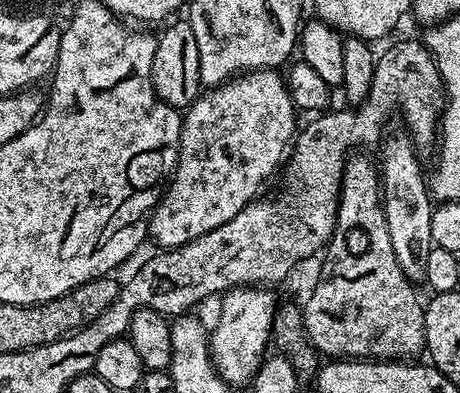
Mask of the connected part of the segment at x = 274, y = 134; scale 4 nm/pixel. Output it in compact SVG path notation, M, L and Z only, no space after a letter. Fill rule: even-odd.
M276 68L270 70L253 70L243 76L237 77L235 80L229 81L219 88L205 89L200 97L183 111L182 121L180 123L180 158L176 161L176 170L167 183L166 189L160 195L159 204L156 205L156 209L152 211L152 215L149 218L148 232L151 241L154 240L160 245L157 247L164 250L176 249L184 246L190 240L204 235L206 232L213 231L214 228L218 228L222 224L228 223L234 216L238 216L238 212L242 212L242 208L261 193L261 191L259 192L260 185L275 172L276 165L280 161L280 165L285 161L286 151L289 149L290 143L293 141L294 135L298 130L296 117L298 117L298 111L296 105L292 103L292 97L288 91L288 83L285 75Z

